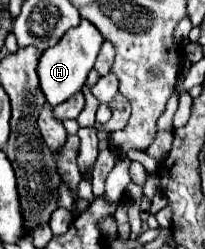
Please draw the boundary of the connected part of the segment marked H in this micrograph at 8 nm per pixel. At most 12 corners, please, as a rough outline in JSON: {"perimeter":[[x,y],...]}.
{"perimeter":[[89,21],[41,53],[51,107],[81,91],[103,35]]}

